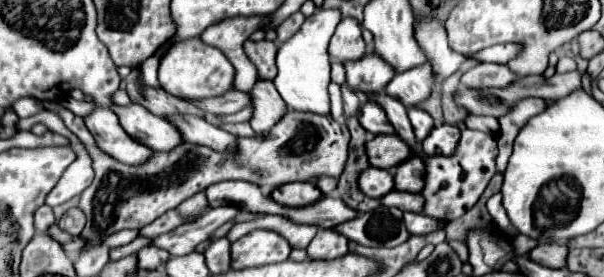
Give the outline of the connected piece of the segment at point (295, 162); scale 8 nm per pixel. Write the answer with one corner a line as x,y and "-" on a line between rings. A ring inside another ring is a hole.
44,102
44,106
62,118
66,128
82,140
92,158
94,180
80,196
80,210
86,214
82,236
90,242
88,246
98,246
104,236
124,228
140,230
168,210
174,210
184,200
206,190
210,184
224,180
246,180
260,188
272,188
296,180
314,184
320,176
338,178
348,158
350,132
344,122
336,122
332,116
290,110
268,134
238,138
238,148
234,152
214,152
206,146
182,142
174,152
154,152
144,164
128,166
106,156
96,146
80,116
74,116
70,110
60,106
60,102

